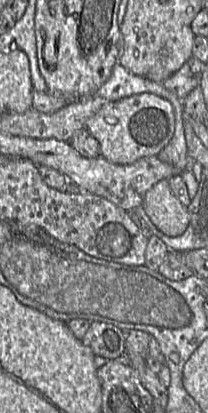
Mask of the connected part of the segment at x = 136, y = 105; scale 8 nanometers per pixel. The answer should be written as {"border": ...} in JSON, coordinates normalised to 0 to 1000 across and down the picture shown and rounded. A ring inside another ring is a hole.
{"border":[[[736,225],[519,245],[409,298],[409,310],[476,346],[481,375],[548,397],[625,397],[683,380],[755,378],[827,334],[837,308],[822,249]]]}

